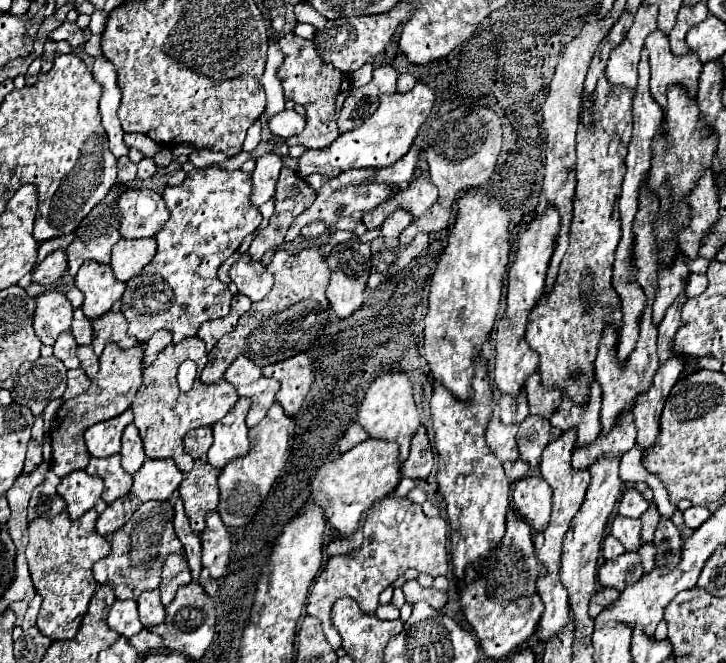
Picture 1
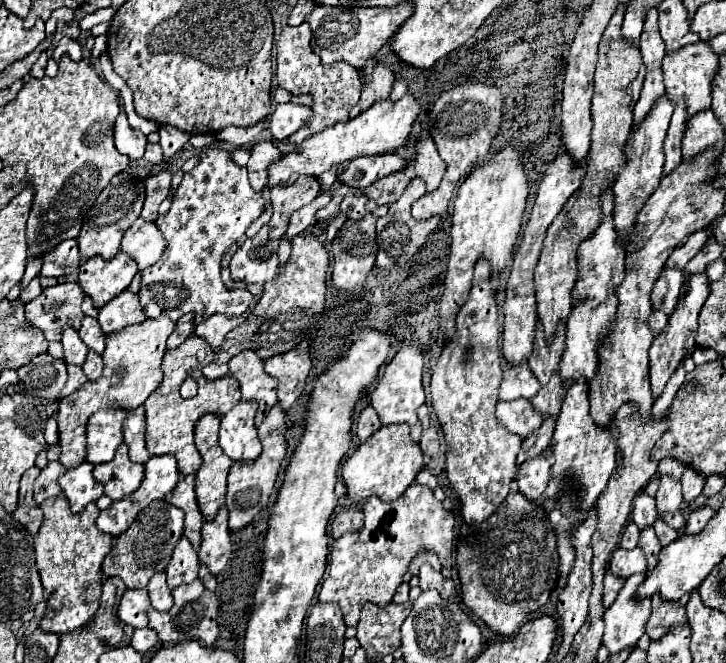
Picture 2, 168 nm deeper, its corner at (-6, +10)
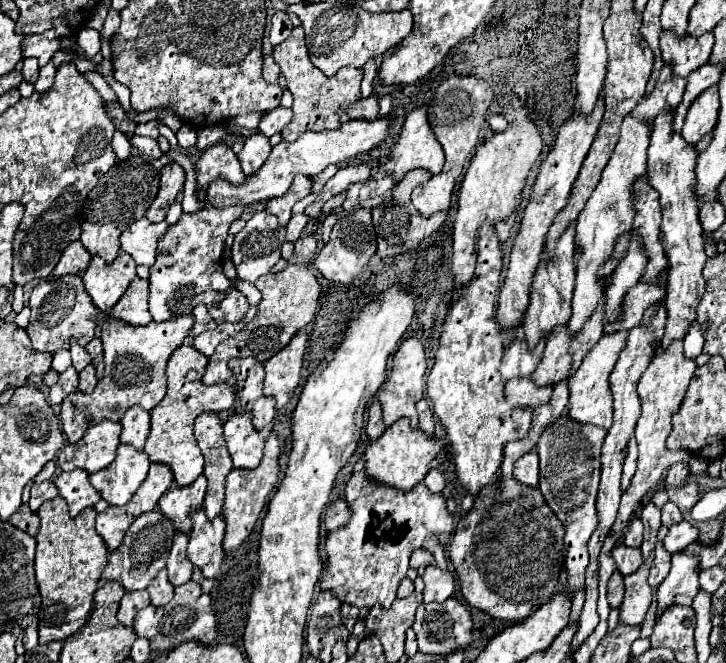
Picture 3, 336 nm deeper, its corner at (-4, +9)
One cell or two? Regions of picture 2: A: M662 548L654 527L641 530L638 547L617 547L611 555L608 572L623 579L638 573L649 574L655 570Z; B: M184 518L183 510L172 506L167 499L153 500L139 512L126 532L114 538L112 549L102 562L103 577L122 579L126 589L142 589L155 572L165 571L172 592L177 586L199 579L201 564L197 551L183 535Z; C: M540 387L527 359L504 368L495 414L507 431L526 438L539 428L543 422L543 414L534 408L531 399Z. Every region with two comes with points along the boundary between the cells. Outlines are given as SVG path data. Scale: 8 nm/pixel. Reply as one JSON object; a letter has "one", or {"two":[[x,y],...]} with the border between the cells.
{"A":{"two":[[638,547],[643,551],[646,558],[646,572]]},"B":{"two":[[182,534],[172,548],[169,561],[164,568],[165,570]]},"C":{"two":[[530,400],[518,397],[509,401],[499,401]]}}

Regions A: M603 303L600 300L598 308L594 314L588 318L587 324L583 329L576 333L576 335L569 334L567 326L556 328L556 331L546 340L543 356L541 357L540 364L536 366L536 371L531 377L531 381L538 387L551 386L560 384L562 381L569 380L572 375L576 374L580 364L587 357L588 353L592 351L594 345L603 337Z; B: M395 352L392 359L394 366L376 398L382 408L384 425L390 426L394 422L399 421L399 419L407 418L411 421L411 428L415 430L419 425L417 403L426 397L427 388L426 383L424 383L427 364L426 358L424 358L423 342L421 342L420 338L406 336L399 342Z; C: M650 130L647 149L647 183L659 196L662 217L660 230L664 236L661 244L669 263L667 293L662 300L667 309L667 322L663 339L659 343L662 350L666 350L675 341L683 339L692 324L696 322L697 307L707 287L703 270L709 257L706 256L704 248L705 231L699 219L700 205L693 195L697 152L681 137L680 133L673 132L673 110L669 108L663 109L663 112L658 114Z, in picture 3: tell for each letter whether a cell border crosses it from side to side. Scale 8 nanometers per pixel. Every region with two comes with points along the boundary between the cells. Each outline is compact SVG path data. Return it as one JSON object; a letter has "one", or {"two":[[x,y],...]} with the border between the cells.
{"A":"one","B":"one","C":"one"}

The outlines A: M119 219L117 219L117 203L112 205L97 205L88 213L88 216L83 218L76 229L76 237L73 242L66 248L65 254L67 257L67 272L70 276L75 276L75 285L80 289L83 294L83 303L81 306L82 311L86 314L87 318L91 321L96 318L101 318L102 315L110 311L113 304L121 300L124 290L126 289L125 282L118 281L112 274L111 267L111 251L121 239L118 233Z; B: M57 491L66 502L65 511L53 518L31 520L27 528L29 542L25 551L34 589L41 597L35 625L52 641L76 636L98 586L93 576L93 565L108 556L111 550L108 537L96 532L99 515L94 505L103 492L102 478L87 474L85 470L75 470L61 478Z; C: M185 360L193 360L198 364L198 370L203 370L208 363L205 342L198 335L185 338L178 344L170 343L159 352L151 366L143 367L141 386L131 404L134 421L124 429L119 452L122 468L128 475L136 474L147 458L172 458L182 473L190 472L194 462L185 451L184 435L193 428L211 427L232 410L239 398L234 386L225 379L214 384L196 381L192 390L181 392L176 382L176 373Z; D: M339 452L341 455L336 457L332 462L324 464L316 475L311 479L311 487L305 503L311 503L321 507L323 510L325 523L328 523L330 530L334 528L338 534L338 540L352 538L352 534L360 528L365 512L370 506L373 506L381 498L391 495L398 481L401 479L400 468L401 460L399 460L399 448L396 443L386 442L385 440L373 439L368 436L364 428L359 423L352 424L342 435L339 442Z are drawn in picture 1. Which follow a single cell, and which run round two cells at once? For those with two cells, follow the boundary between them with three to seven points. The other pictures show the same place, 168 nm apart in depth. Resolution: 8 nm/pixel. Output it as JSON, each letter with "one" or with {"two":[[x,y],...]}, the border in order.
{"A":{"two":[[108,265],[88,259],[77,270],[75,275]]},"B":{"two":[[93,507],[87,509],[76,519],[73,519],[66,510]]},"C":{"two":[[133,422],[133,425],[139,432],[142,440],[142,449],[147,457]]},"D":{"two":[[369,437],[355,445],[341,454]]}}

